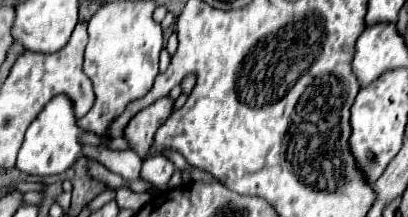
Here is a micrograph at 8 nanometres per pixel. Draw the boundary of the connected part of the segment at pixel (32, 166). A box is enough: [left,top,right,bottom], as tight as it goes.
[16,96,102,178]

